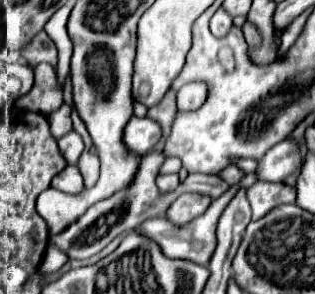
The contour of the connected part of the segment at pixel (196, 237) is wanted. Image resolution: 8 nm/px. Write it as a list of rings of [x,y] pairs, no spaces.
[[[256,171],[247,173],[240,183],[231,186],[219,199],[215,199],[215,201],[209,205],[209,209],[207,209],[199,219],[193,219],[193,221],[191,221],[189,225],[185,225],[185,227],[175,227],[175,225],[169,223],[165,217],[155,217],[155,219],[143,221],[143,223],[137,227],[137,231],[139,231],[141,235],[145,235],[147,239],[155,241],[155,243],[161,247],[163,255],[169,257],[169,259],[185,259],[185,261],[193,261],[193,263],[199,263],[199,265],[207,265],[209,259],[211,259],[211,255],[213,255],[213,251],[215,251],[215,245],[217,245],[217,243],[215,243],[215,229],[217,229],[219,215],[223,213],[223,209],[227,207],[241,187],[248,189],[257,181]]]

